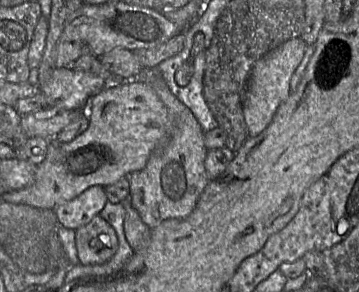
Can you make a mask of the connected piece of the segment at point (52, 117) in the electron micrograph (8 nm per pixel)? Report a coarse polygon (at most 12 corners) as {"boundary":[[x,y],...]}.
{"boundary":[[46,107],[21,116],[28,138],[55,140],[80,110]]}

